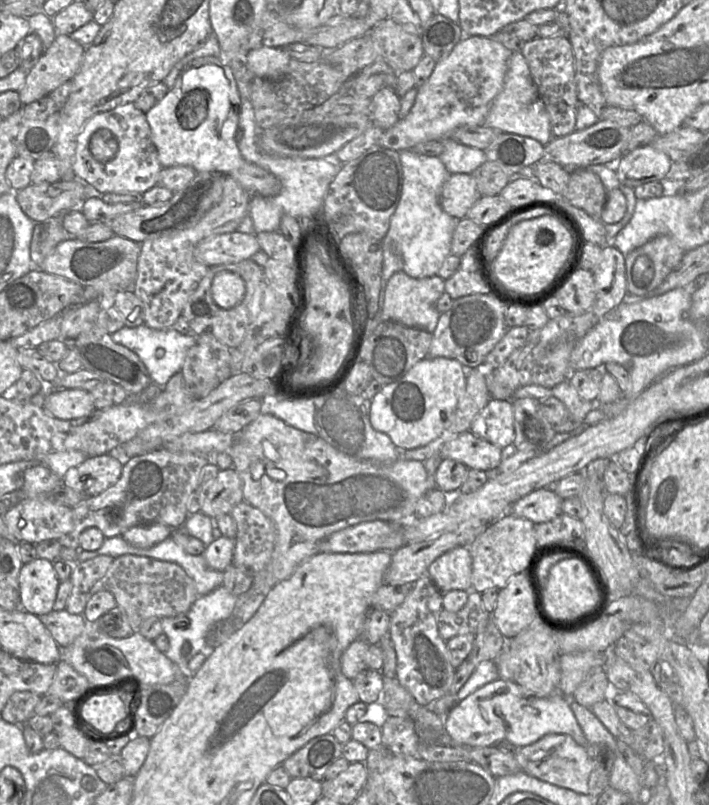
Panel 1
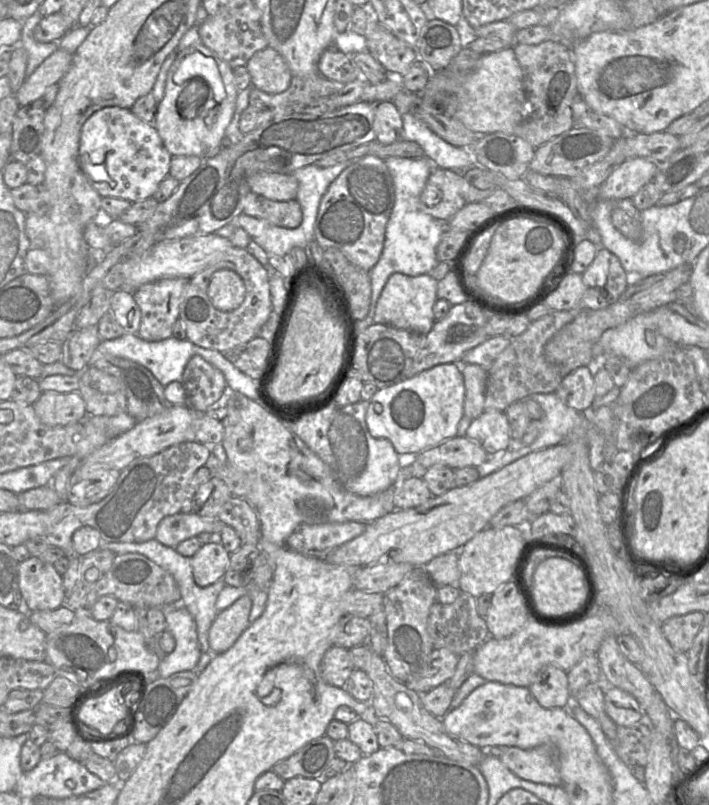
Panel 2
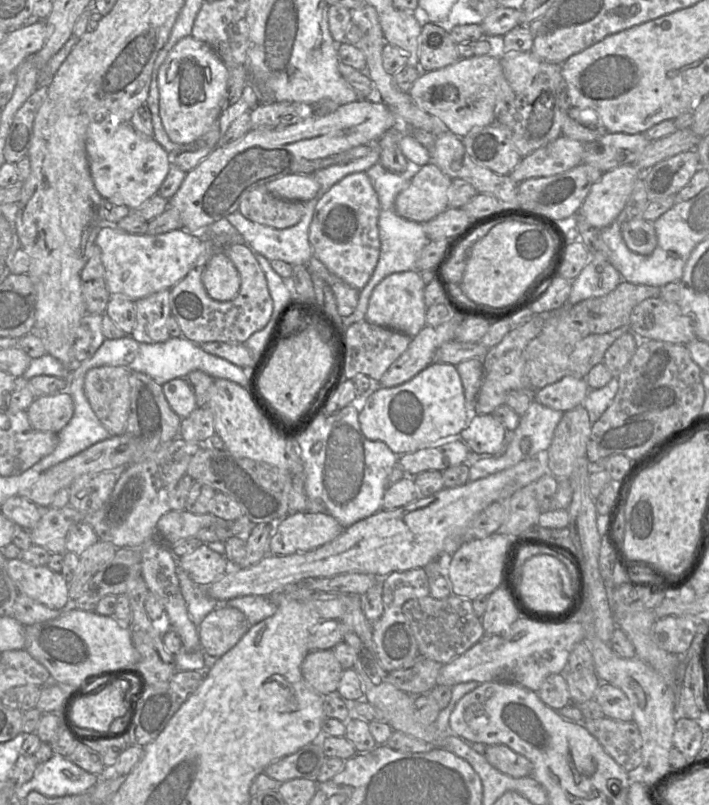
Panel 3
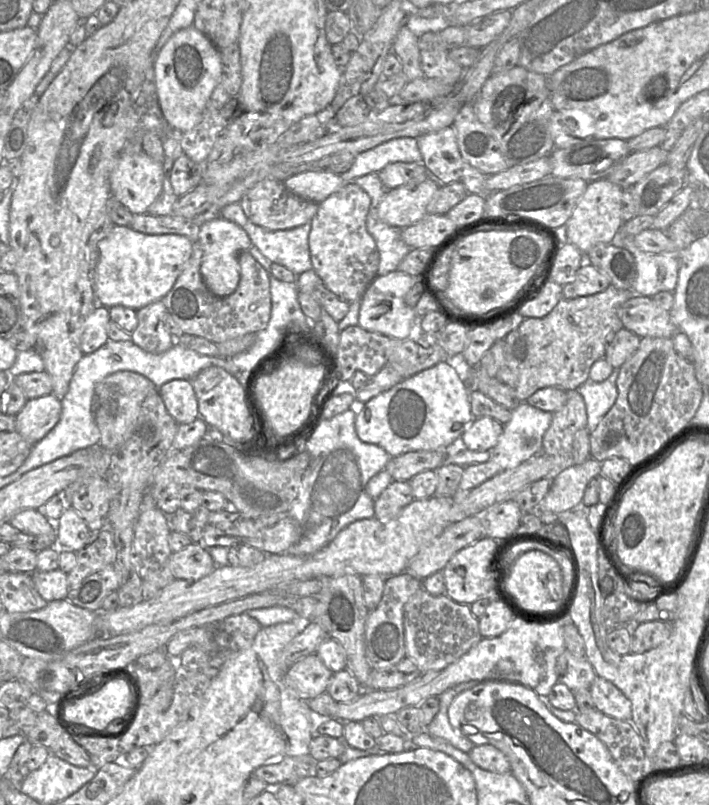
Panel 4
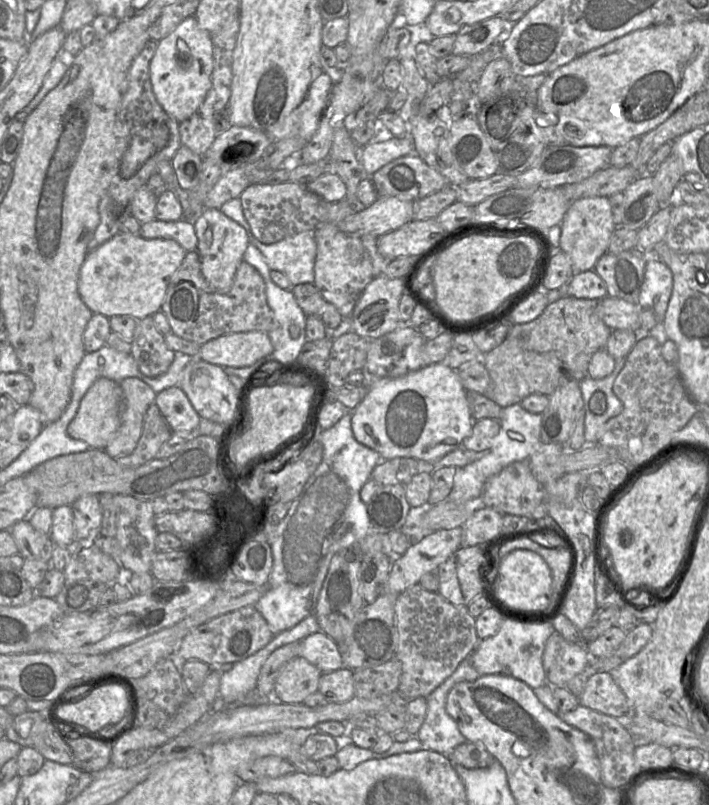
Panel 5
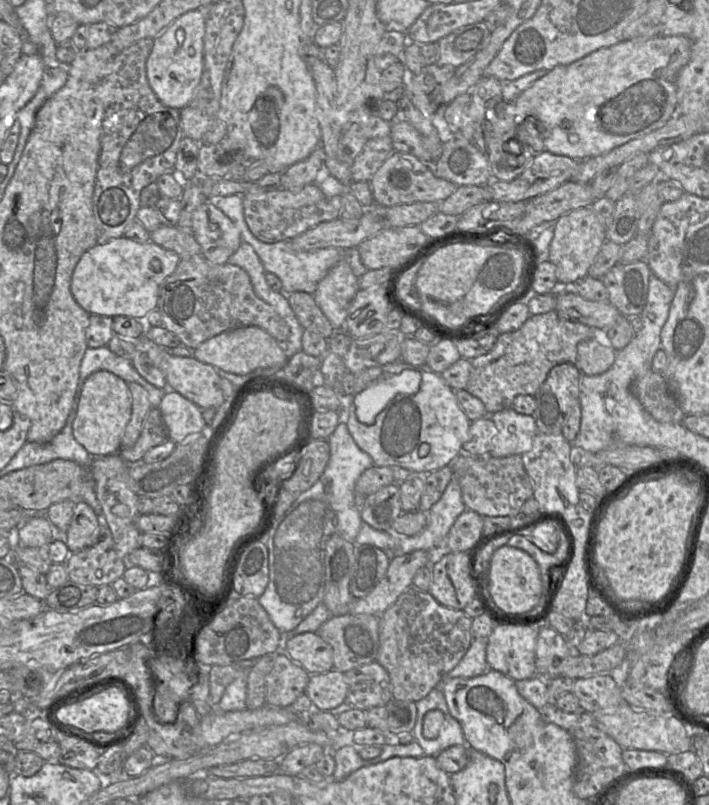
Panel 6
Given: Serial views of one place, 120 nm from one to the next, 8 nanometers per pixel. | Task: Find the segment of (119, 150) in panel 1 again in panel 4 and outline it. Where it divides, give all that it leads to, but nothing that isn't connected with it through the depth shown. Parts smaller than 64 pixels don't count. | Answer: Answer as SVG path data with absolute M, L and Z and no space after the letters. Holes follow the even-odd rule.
M144 151L122 153L110 175L111 198L133 215L146 214L163 190L163 162L150 158Z

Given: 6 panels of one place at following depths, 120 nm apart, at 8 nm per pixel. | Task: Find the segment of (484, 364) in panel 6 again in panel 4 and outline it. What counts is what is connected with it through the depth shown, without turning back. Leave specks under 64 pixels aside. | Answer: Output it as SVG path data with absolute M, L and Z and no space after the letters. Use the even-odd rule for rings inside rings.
M610 284L606 290L593 295L562 298L544 317L525 318L503 339L505 356L496 378L514 391L519 402L526 402L533 393L545 387L556 387L565 391L577 390L589 379L590 368L594 362L605 357L606 348L614 335L624 327L618 310L635 295L632 289L620 289Z

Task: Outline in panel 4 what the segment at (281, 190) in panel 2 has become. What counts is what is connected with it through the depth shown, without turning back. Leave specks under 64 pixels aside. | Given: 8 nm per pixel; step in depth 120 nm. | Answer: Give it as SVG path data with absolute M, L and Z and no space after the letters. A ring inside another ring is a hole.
M319 170L305 171L284 180L285 187L293 194L321 203L347 183L338 174Z

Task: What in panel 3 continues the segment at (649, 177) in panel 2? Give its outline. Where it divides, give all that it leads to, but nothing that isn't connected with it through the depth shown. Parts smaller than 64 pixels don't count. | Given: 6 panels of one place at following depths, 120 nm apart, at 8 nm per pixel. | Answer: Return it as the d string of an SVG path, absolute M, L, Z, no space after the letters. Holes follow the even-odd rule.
M632 164L604 172L591 187L577 216L597 229L607 227L625 208L634 184L640 177L642 174Z

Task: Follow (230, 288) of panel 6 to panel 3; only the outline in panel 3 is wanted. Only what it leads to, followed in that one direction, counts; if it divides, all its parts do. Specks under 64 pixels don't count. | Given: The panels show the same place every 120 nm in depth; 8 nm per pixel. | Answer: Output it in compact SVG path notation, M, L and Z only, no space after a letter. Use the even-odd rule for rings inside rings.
M216 237L202 239L204 251L188 274L170 290L171 313L187 340L203 344L206 342L225 342L244 344L255 332L262 330L269 322L273 311L273 300L267 279L252 251L245 244L216 245ZM222 250L233 262L240 274L241 287L237 296L226 302L213 300L206 292L202 273L215 251Z

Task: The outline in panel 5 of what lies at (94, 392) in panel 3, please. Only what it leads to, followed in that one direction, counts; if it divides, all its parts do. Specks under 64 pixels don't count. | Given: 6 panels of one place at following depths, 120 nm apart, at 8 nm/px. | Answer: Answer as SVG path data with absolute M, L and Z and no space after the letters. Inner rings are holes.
M137 377L125 378L120 385L125 397L121 424L104 449L115 459L134 451L142 434L146 412L157 396L147 383Z

